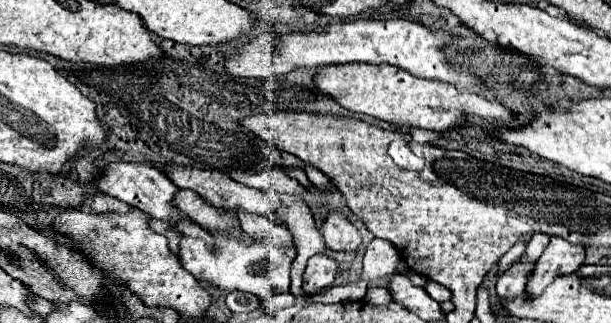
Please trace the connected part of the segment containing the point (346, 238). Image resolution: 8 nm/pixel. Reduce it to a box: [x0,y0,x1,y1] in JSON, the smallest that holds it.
[321,209,361,253]

